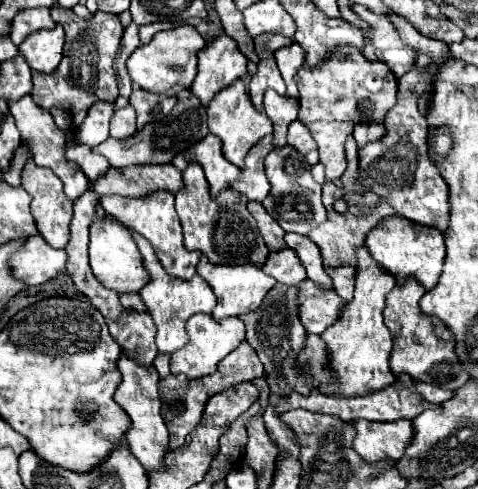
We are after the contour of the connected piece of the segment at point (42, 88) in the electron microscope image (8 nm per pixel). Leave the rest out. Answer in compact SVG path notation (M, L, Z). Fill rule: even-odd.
M51 6L51 16L65 28L65 52L59 68L51 74L33 72L33 100L51 112L55 122L63 130L77 130L89 110L89 106L97 100L115 102L117 98L117 82L113 72L113 60L121 42L123 24L117 16L109 16L97 10L91 18L79 18L71 8Z

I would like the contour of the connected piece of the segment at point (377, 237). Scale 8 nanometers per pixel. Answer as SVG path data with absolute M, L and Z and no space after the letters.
M391 216L385 218L375 230L367 234L365 246L369 254L379 262L391 276L395 276L397 284L401 286L405 278L413 276L417 282L423 284L423 288L431 290L443 268L443 258L445 258L445 244L443 244L443 234L437 228L401 218L401 216Z

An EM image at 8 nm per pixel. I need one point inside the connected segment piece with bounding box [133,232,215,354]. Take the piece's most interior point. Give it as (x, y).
(170, 301)

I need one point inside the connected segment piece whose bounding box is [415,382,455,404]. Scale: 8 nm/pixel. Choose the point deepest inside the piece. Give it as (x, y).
(436, 395)

